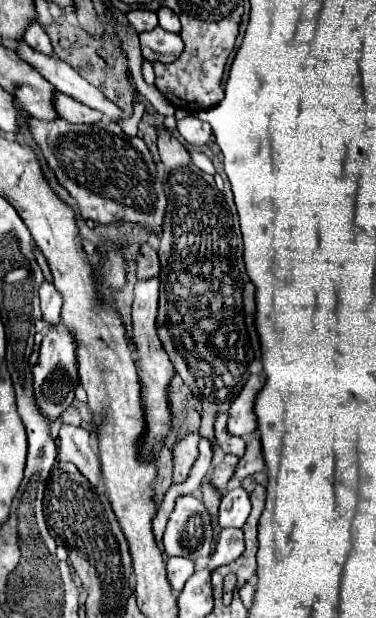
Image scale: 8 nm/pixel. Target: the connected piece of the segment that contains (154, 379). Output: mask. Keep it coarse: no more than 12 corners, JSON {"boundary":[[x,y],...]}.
{"boundary":[[137,279],[133,331],[147,433],[141,457],[157,457],[169,431],[175,373],[155,333],[159,279]]}

